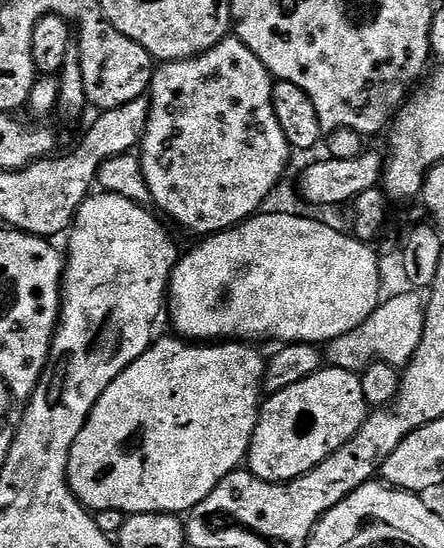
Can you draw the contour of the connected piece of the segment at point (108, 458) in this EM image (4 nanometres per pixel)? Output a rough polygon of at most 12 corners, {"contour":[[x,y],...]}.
{"contour":[[168,335],[69,448],[90,511],[188,514],[249,455],[266,354]]}

